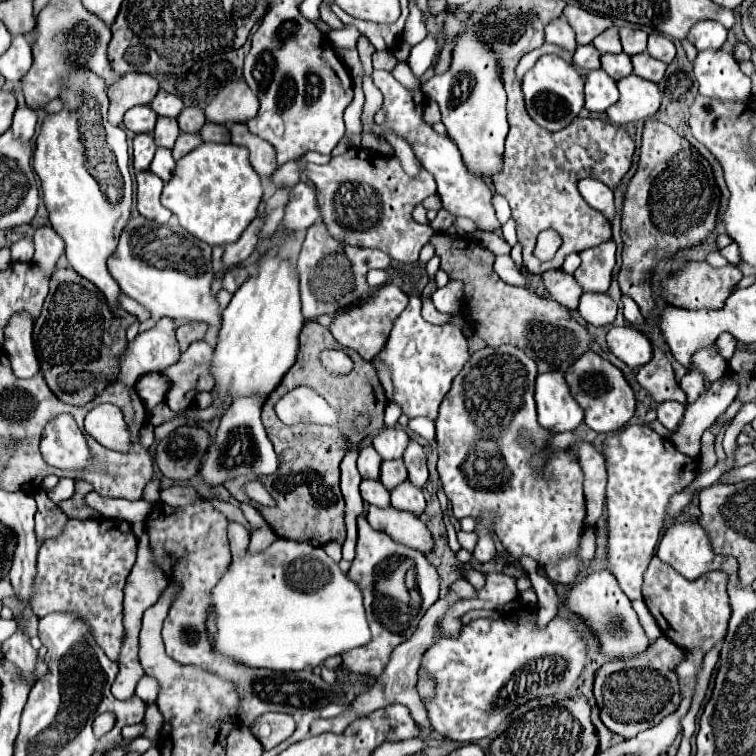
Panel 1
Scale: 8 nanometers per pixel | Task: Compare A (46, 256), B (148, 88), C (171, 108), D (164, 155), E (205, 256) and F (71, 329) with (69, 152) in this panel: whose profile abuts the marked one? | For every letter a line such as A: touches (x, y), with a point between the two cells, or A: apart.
A: touches (60, 236)
B: touches (108, 109)
C: apart
D: apart
E: touches (111, 255)
F: touches (92, 283)

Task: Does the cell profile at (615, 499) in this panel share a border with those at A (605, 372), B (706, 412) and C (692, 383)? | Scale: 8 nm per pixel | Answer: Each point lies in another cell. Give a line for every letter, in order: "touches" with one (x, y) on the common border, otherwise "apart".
A: touches (616, 430)
B: touches (681, 451)
C: apart

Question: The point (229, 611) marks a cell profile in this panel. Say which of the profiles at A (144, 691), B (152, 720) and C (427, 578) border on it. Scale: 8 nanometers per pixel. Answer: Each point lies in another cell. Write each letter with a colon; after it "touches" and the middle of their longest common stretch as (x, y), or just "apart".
A: apart
B: apart
C: touches (365, 613)

